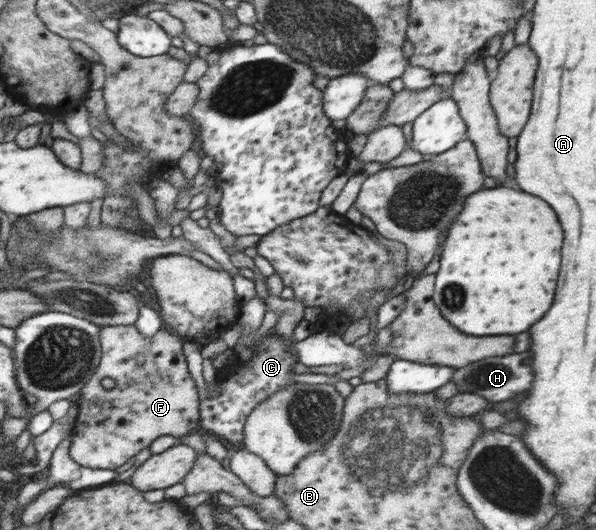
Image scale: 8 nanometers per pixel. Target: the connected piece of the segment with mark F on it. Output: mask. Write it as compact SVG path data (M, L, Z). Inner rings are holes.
M135 324L101 328L103 355L94 376L81 390L78 416L73 429L70 456L87 470L112 470L124 466L144 447L148 448L160 436L184 436L198 424L198 392L192 376L188 374L182 356L182 337L165 326L155 336L146 337ZM104 378L115 380L112 389L102 386Z

